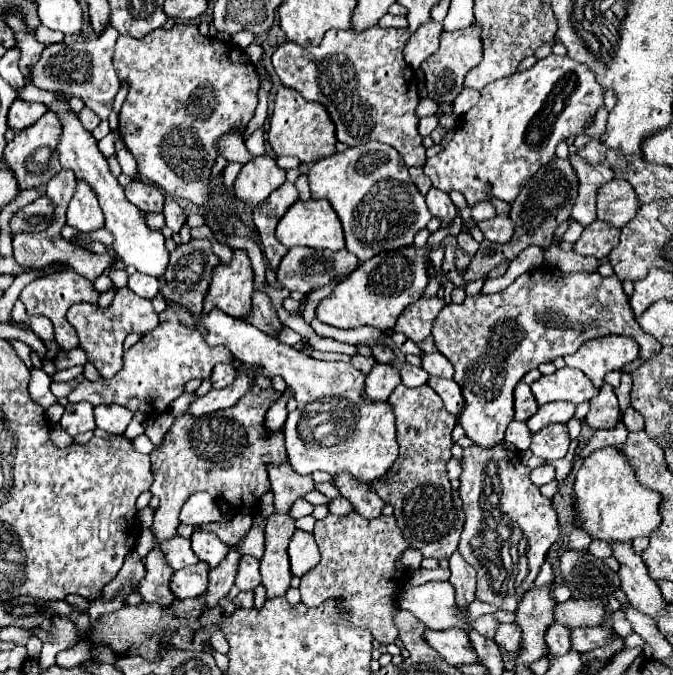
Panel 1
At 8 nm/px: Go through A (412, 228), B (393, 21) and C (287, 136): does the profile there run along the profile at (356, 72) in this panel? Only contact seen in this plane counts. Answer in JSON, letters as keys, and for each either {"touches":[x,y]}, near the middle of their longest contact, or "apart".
{"A":{"touches":[384,143]},"B":{"touches":[392,27]},"C":{"touches":[318,103]}}

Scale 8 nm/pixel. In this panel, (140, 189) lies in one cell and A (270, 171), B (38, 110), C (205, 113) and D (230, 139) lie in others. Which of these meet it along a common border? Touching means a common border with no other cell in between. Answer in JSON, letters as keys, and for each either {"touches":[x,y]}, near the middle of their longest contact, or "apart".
{"A":"apart","B":"apart","C":{"touches":[153,183]},"D":"apart"}

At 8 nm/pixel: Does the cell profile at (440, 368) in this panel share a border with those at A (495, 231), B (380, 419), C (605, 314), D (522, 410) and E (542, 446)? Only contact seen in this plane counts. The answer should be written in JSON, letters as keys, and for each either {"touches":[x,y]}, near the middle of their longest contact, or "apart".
{"A":"apart","B":"apart","C":{"touches":[449,360]},"D":"apart","E":"apart"}

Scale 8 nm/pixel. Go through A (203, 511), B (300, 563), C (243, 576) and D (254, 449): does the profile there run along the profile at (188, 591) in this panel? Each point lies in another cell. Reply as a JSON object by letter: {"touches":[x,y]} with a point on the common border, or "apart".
{"A":"apart","B":"apart","C":"apart","D":{"touches":[170,586]}}

